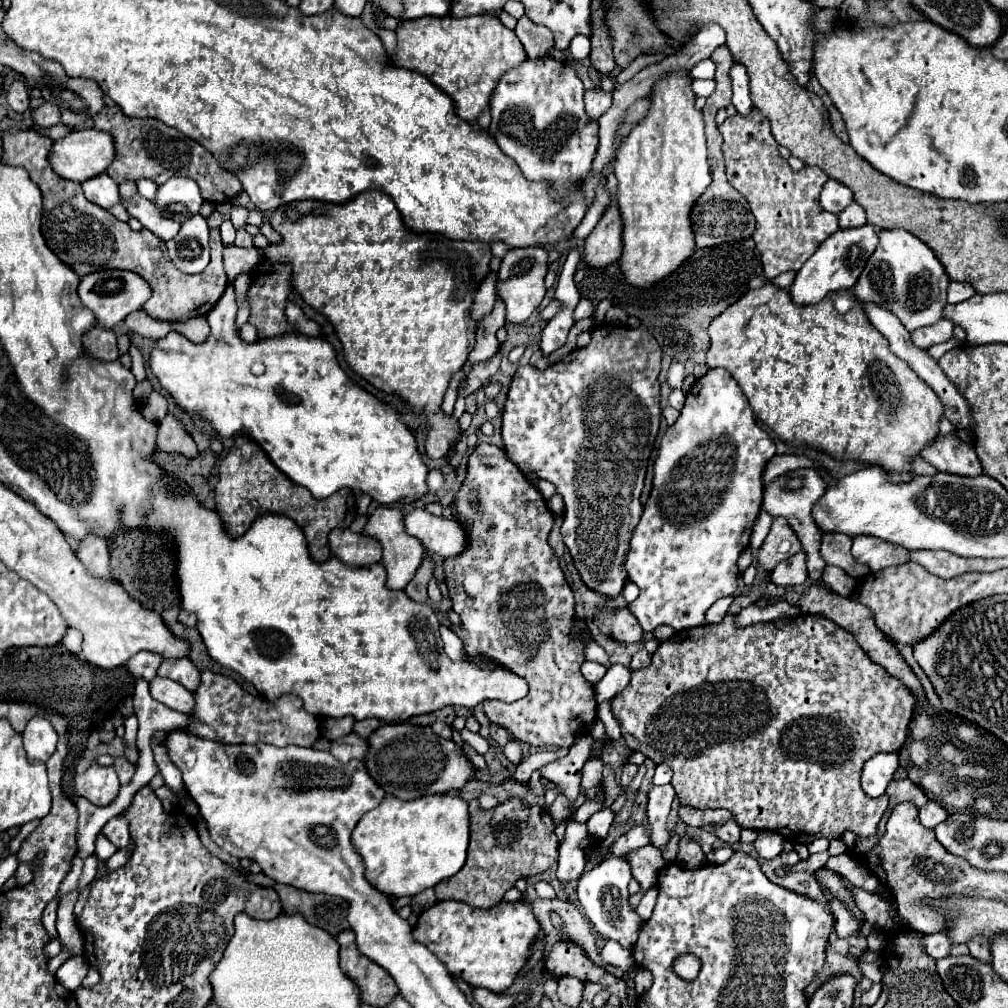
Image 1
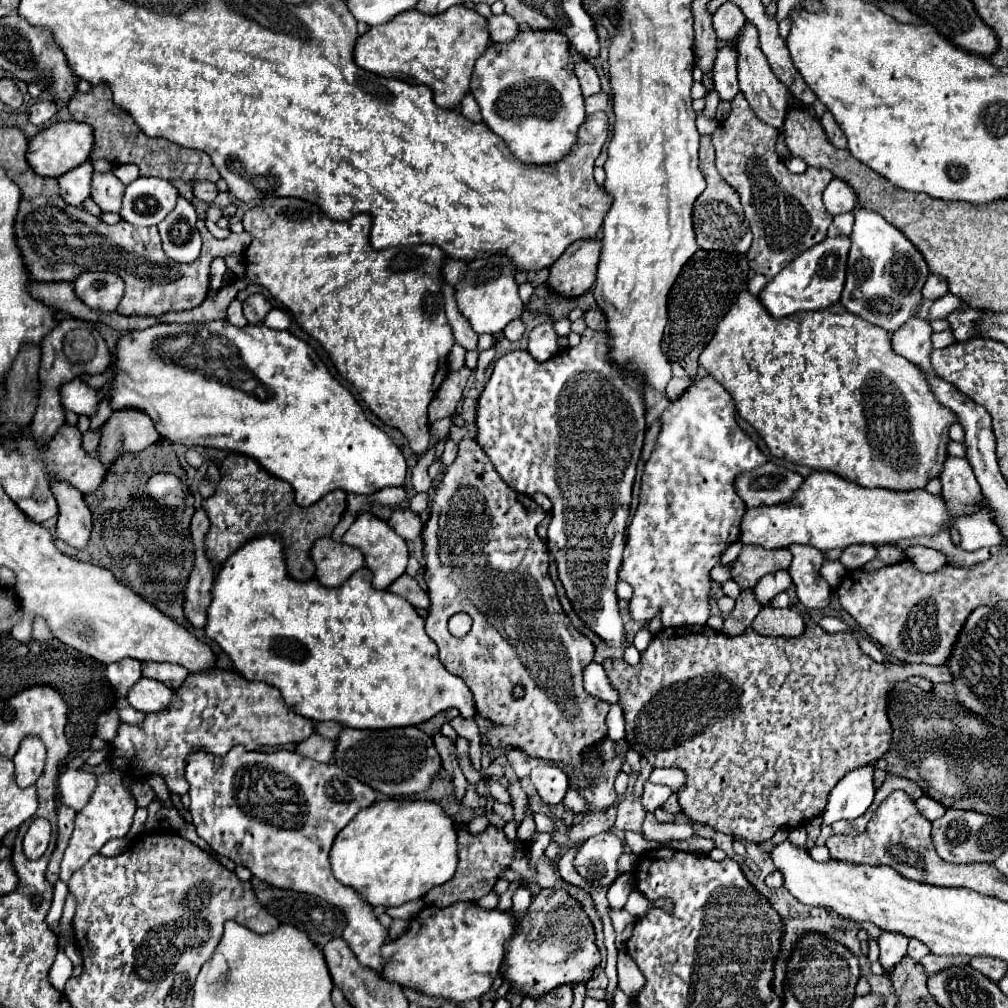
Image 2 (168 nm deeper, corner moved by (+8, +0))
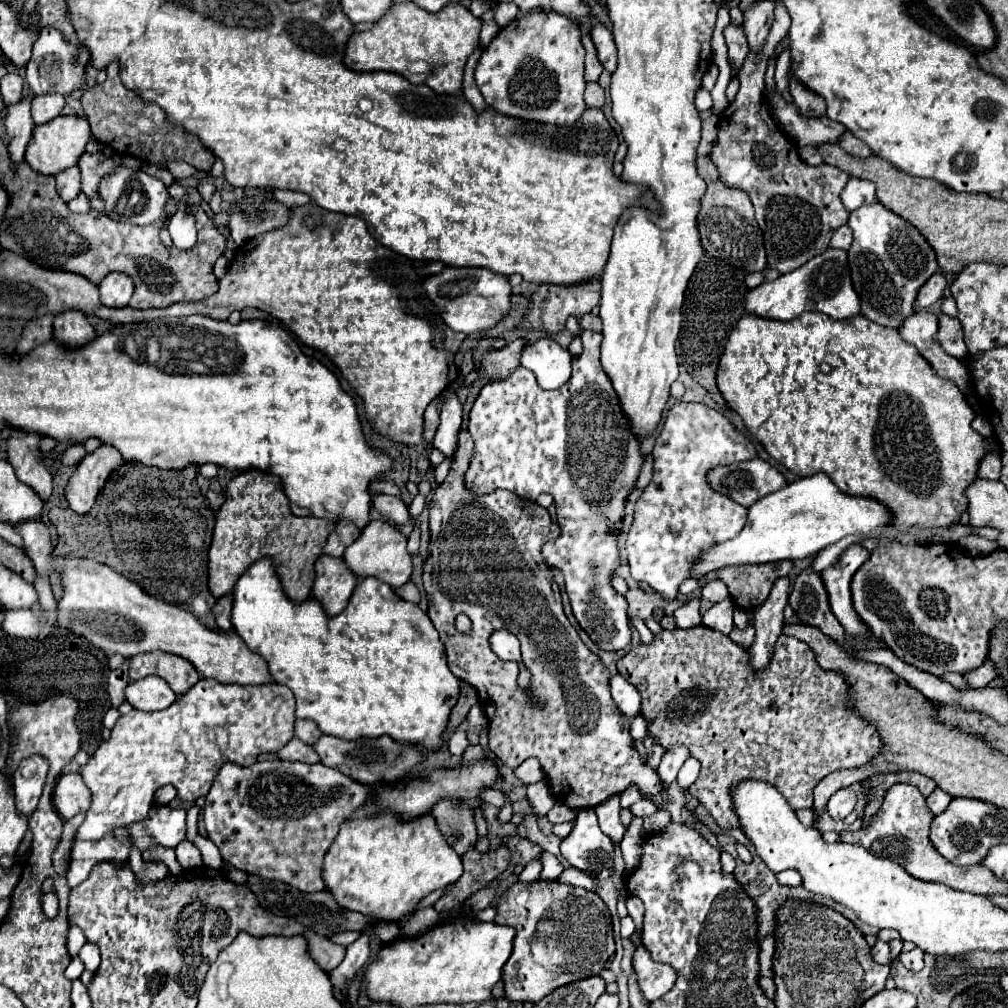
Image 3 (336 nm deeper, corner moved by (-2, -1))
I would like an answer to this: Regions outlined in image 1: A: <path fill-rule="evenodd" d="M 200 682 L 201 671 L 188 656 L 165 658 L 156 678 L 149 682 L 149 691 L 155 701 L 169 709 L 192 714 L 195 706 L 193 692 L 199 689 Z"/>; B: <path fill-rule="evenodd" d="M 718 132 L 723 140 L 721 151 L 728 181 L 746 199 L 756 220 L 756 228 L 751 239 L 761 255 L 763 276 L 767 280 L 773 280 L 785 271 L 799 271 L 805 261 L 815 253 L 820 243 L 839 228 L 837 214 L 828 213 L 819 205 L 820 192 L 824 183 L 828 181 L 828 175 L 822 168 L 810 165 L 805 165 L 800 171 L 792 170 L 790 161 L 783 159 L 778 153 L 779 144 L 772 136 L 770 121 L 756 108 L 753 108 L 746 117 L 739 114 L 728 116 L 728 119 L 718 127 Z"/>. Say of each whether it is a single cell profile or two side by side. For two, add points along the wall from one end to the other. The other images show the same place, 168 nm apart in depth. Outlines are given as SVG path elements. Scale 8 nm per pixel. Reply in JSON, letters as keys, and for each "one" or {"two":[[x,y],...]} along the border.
{"A":{"two":[[157,676],[176,680],[192,692]]},"B":"one"}

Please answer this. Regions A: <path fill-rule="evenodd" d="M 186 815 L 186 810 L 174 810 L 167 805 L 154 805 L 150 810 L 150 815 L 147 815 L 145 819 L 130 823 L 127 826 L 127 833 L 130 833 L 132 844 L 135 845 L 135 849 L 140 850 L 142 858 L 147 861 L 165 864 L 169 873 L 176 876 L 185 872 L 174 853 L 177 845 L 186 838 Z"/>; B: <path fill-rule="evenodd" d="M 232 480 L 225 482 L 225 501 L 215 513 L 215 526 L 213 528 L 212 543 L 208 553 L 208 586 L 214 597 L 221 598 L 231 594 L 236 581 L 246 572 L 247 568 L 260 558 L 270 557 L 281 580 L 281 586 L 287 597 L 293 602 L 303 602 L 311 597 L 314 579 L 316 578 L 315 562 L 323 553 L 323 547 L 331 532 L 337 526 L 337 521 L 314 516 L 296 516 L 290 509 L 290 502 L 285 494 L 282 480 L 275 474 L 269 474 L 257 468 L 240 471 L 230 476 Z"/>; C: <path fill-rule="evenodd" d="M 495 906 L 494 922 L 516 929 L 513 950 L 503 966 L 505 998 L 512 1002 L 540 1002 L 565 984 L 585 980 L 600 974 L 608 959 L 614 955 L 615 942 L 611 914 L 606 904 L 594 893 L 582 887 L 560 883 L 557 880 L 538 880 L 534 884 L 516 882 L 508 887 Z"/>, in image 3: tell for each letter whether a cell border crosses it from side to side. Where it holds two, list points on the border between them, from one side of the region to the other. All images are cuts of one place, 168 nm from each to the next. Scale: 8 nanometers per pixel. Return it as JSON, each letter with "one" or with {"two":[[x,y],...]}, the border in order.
{"A":{"two":[[174,849],[166,845],[154,844],[141,853]]},"B":"one","C":"one"}

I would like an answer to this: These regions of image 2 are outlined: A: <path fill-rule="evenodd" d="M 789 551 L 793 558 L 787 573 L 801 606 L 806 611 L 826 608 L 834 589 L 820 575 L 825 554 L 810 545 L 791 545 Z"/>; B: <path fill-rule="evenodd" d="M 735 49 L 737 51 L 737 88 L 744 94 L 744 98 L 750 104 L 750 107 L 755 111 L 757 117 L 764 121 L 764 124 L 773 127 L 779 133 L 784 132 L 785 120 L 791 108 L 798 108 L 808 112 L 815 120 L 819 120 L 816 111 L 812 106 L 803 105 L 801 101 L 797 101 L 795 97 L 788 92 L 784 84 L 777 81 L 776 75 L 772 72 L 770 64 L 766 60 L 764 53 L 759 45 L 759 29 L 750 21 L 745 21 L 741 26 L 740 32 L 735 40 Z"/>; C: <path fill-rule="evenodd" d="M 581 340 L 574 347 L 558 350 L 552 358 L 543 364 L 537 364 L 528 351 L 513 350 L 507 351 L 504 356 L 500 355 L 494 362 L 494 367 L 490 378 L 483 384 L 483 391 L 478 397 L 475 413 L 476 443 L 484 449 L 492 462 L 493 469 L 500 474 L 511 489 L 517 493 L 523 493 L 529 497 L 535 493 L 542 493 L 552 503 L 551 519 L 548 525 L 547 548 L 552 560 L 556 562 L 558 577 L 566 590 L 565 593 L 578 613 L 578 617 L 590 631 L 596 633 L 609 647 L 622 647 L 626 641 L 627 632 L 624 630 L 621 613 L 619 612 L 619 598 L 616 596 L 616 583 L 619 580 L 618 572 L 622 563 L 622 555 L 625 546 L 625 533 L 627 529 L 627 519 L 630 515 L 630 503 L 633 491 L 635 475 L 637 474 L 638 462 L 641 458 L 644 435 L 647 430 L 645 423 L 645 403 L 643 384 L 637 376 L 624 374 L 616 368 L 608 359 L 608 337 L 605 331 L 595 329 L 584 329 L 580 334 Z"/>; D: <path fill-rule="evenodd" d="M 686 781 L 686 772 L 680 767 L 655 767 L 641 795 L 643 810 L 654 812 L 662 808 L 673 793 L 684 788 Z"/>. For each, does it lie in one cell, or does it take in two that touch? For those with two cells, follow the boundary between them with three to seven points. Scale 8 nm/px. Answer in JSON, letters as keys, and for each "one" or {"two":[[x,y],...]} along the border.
{"A":"one","B":"one","C":"one","D":{"two":[[649,780],[665,784],[673,792]]}}

